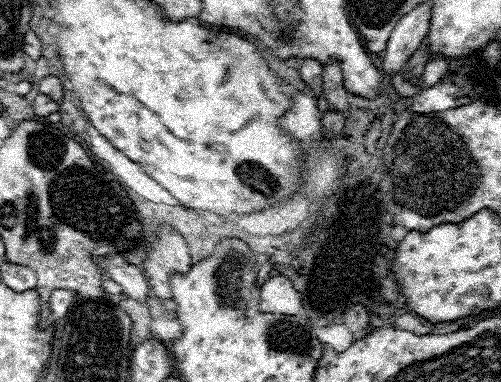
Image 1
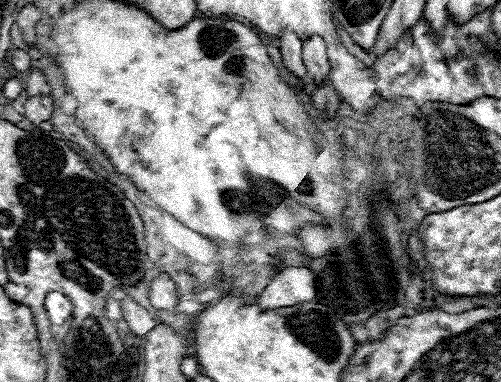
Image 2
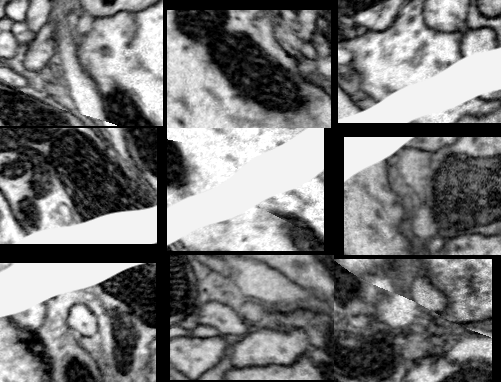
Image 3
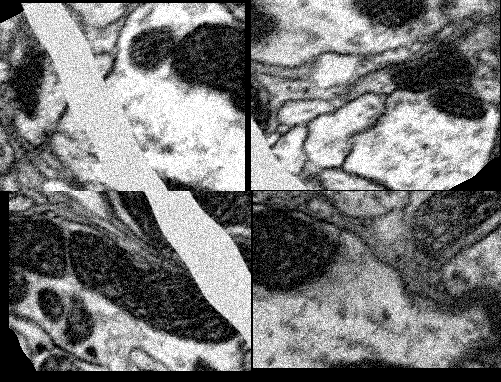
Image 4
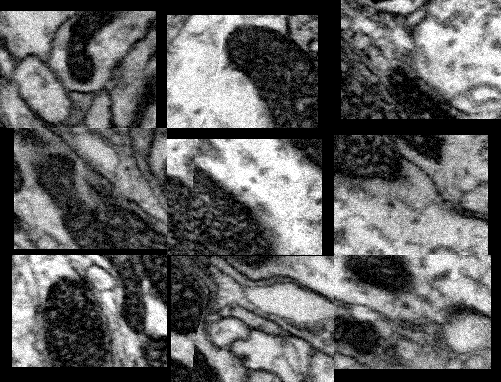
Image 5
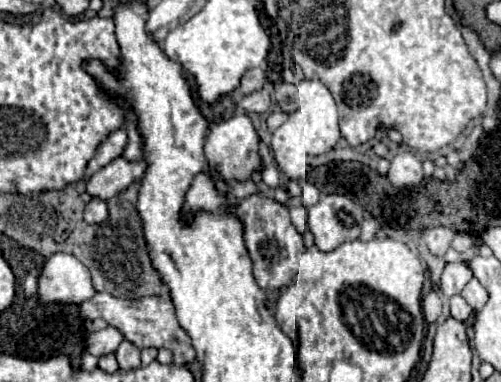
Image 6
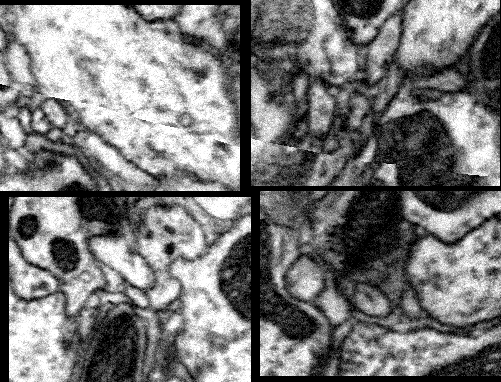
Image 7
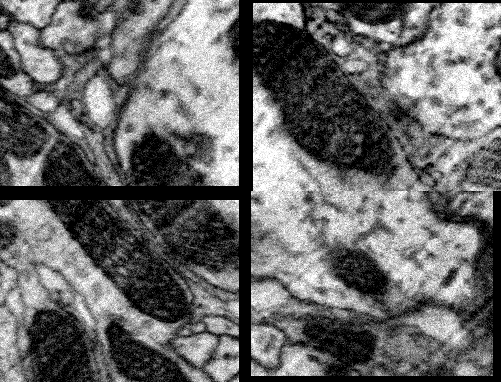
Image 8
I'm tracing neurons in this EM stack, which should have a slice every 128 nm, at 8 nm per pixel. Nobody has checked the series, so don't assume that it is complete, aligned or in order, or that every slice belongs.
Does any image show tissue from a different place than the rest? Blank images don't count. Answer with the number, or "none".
6

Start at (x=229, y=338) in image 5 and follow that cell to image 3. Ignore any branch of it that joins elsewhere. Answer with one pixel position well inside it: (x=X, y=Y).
(x=191, y=357)

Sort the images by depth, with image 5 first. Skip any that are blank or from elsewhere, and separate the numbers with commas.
5, 8, 4, 3, 2, 1, 7

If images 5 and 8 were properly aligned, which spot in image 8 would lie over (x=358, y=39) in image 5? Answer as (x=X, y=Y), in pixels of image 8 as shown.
(x=351, y=58)

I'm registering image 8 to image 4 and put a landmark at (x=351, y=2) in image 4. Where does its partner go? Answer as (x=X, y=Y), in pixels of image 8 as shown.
(x=304, y=236)

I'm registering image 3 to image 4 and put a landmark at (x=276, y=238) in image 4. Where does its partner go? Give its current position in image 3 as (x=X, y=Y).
(x=283, y=86)

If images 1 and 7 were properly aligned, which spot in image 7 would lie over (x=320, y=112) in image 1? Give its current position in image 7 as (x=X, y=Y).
(x=307, y=107)

